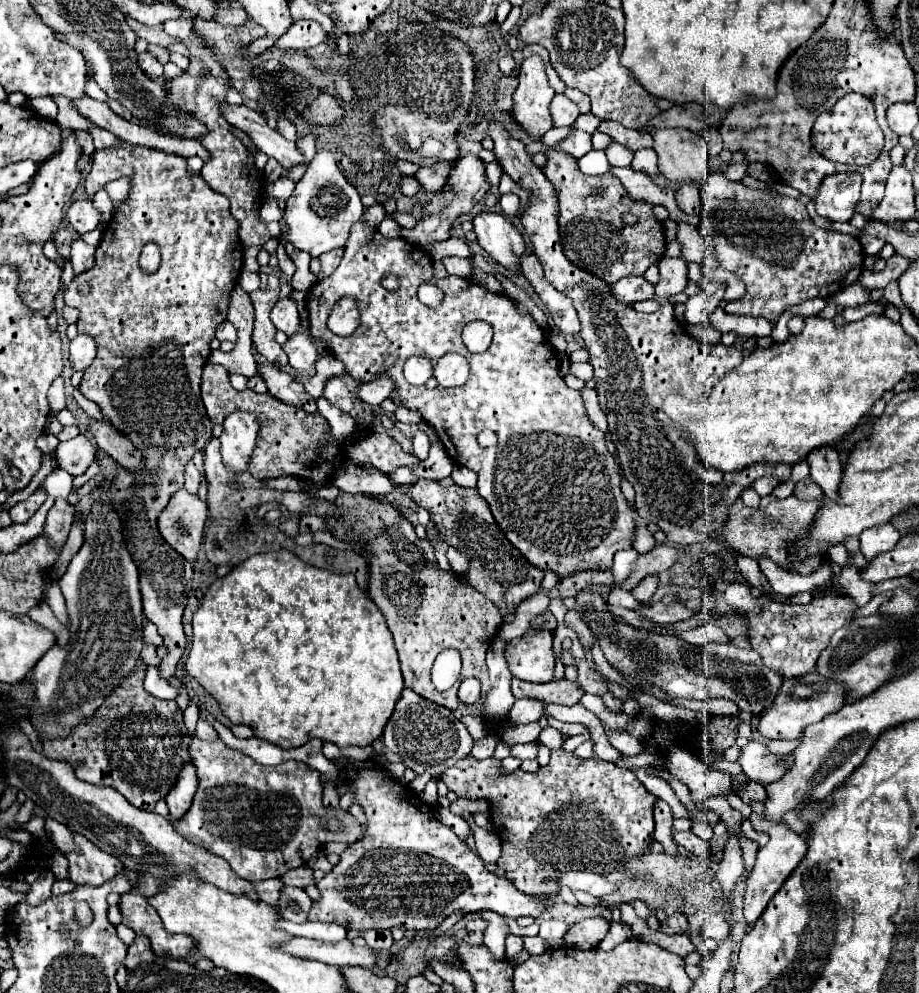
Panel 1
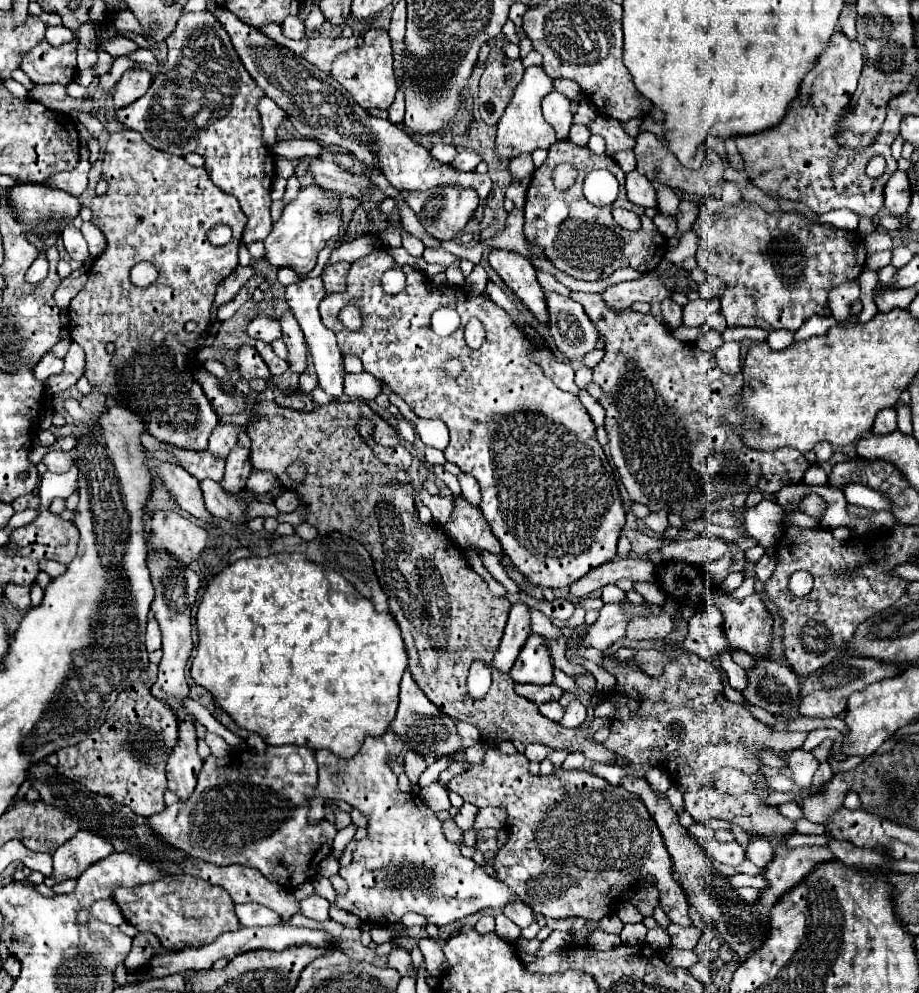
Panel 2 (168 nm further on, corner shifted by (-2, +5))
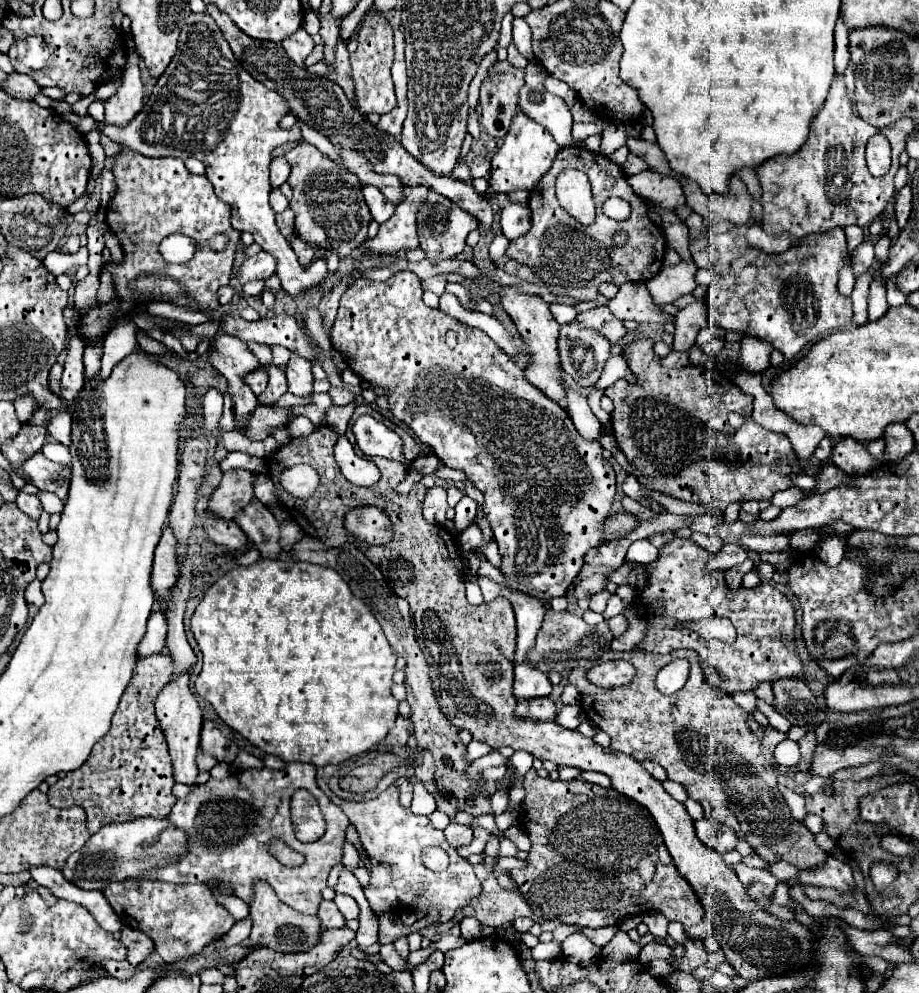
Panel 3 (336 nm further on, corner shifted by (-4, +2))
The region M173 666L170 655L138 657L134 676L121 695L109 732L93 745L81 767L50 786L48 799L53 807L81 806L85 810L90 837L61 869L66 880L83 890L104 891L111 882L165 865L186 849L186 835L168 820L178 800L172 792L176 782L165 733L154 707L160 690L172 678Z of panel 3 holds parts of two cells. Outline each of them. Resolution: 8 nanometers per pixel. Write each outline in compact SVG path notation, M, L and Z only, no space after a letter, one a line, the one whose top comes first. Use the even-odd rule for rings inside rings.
M159 653L138 657L134 676L121 695L109 732L93 745L87 761L81 767L67 772L63 779L58 779L53 786L50 786L49 804L60 809L81 806L85 810L86 825L90 835L96 834L106 824L129 822L135 818L168 819L173 805L178 800L172 792L176 782L172 774L168 744L154 707L160 690L169 683L169 678L172 678L173 666L174 662L170 655Z
M135 818L129 822L106 824L90 835L84 846L73 852L61 872L66 880L83 890L101 890L111 882L138 876L144 869L165 865L172 857L184 853L187 837L168 819Z

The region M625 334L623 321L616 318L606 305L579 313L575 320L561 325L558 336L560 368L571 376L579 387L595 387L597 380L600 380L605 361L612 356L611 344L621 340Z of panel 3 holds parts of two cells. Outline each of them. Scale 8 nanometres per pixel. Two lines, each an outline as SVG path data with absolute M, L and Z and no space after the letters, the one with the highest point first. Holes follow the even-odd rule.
M606 305L597 306L592 310L588 310L588 312L579 313L576 320L587 327L603 333L603 336L606 336L609 343L618 342L626 334L623 321L616 318L610 307Z
M578 320L567 322L561 325L558 336L560 368L579 387L595 387L605 361L612 356L611 344L603 333Z

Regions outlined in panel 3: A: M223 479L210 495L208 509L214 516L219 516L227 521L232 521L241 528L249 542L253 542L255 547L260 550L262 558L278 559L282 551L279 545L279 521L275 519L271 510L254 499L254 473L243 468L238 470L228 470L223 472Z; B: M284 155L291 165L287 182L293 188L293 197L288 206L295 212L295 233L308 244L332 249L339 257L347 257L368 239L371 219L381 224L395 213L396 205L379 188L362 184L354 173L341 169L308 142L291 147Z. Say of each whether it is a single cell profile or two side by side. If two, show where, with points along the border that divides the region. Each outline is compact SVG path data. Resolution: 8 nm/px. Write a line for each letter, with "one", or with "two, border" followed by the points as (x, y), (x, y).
A: two, border (254, 500), (251, 500), (243, 507), (233, 517), (232, 521)
B: two, border (362, 184), (359, 190), (372, 218)

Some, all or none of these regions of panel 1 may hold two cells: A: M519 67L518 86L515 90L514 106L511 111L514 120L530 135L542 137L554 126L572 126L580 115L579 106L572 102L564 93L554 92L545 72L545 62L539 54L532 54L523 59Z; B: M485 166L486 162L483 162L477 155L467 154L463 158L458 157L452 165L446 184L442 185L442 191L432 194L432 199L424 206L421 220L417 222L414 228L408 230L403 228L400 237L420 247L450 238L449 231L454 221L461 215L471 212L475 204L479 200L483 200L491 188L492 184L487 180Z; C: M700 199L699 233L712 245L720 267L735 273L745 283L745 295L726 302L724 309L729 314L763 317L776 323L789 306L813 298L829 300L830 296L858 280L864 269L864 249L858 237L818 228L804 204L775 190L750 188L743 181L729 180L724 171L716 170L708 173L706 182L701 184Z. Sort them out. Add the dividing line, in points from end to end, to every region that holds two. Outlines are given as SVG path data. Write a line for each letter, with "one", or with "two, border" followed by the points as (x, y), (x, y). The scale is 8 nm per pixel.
A: two, border (556, 93), (549, 104), (551, 121), (554, 125)
B: one
C: one

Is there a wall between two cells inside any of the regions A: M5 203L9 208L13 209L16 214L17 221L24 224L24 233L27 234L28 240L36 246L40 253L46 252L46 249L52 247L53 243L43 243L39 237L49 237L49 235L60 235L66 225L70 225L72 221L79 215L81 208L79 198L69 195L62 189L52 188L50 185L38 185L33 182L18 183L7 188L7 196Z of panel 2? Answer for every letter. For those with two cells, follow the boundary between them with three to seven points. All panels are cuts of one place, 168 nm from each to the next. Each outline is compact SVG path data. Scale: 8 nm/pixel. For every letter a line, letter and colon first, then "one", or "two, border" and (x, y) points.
A: one

